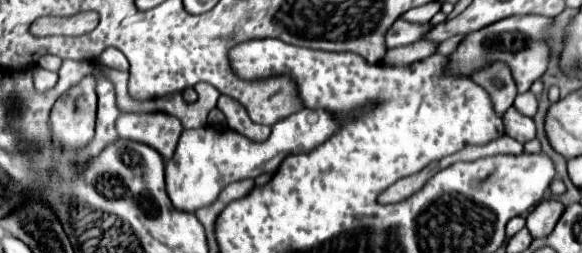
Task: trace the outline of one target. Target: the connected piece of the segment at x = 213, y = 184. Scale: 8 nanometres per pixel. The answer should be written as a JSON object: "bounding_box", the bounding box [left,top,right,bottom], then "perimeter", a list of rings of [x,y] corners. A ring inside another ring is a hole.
{"bounding_box":[165,109,337,213],"perimeter":[[[301,109],[291,117],[275,123],[271,129],[273,131],[269,139],[263,143],[249,141],[247,137],[239,135],[233,129],[217,131],[213,127],[201,127],[201,129],[183,131],[173,161],[165,163],[167,195],[173,207],[185,213],[195,213],[197,209],[213,205],[219,193],[229,183],[241,179],[255,179],[263,173],[275,173],[285,157],[295,153],[307,153],[317,145],[321,145],[325,139],[329,139],[337,129],[337,121],[327,111]]]}

